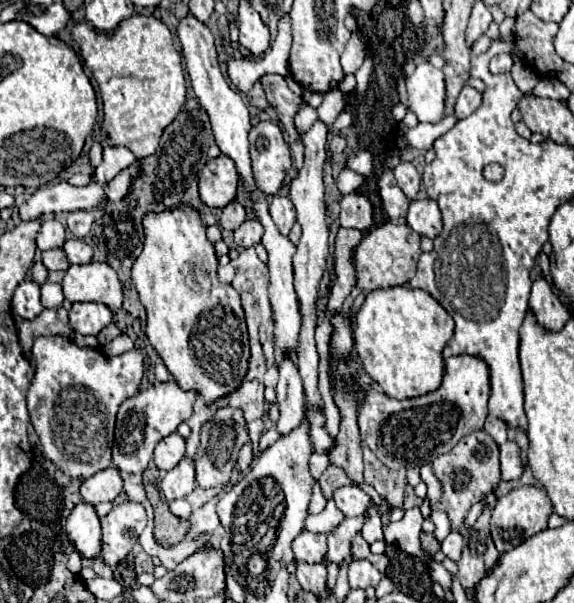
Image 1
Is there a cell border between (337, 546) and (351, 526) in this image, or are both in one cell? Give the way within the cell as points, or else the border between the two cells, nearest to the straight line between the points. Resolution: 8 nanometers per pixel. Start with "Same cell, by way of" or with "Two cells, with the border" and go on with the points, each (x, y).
Same cell, by way of (343, 536)

